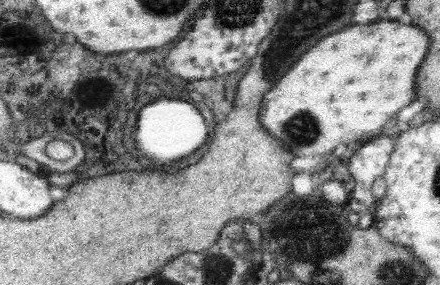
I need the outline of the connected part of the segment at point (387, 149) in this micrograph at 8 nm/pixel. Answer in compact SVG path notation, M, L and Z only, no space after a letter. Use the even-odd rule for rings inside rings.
M384 136L364 143L350 157L348 170L355 181L353 198L359 203L365 206L378 204L378 199L372 195L372 185L385 177L395 151L395 137Z

